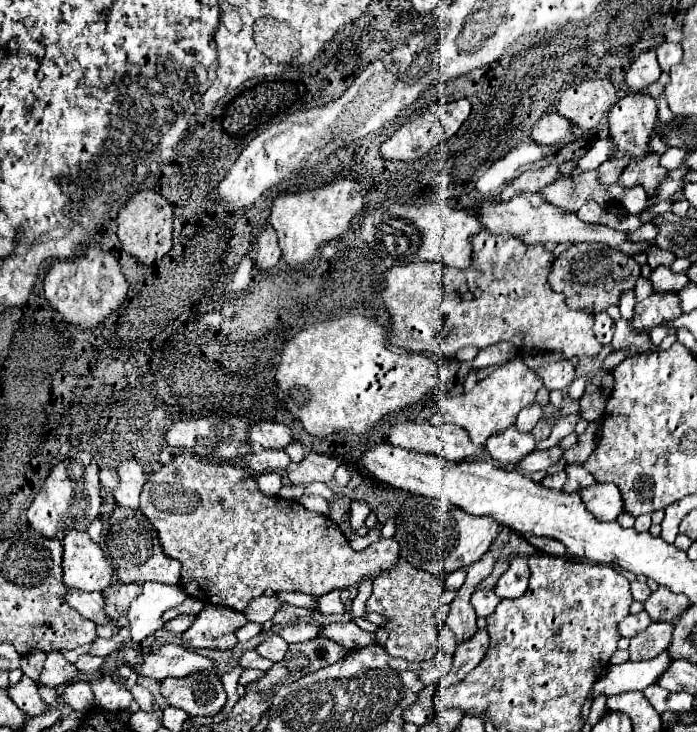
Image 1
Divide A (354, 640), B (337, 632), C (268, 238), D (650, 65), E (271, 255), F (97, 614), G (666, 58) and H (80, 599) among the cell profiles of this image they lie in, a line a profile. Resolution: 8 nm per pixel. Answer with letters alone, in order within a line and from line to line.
A B
C E
D
F H
G

